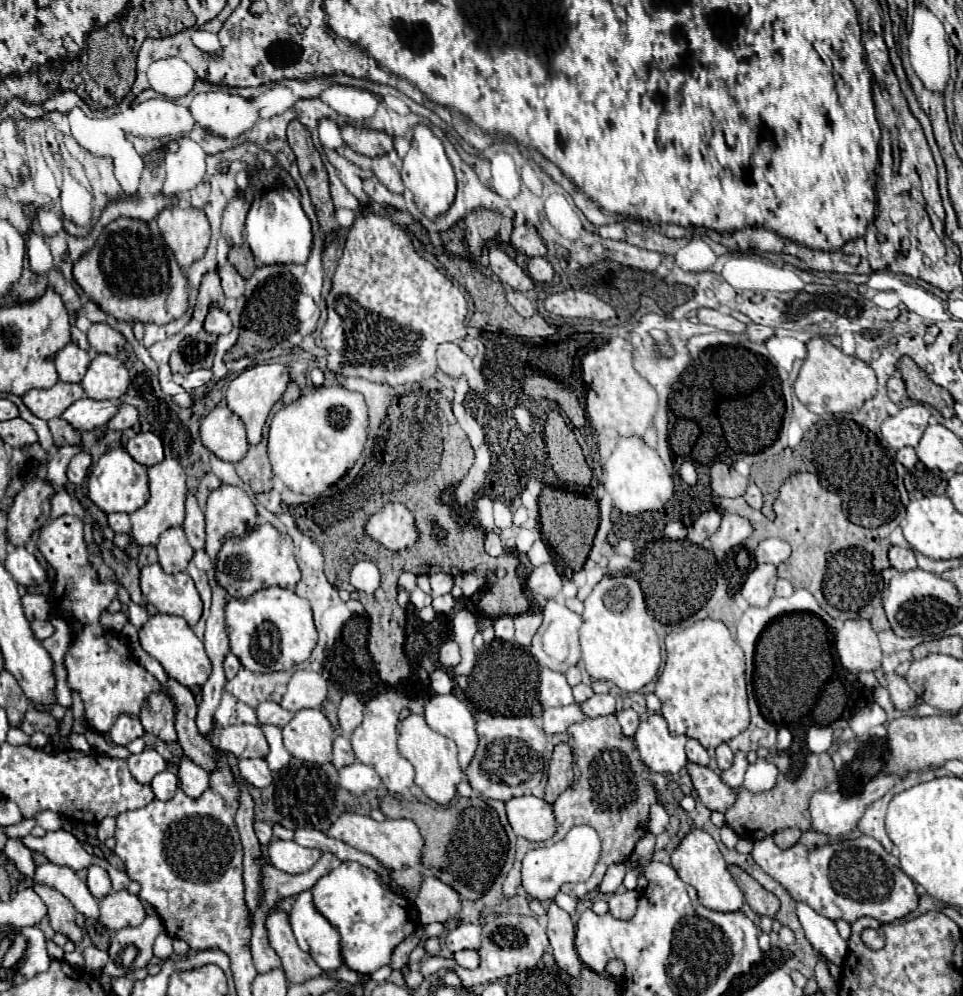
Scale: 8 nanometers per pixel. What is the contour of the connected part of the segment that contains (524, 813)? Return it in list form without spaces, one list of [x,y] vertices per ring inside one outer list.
[[[513,797],[507,801],[507,817],[513,831],[529,841],[547,841],[555,835],[553,807],[539,797]]]

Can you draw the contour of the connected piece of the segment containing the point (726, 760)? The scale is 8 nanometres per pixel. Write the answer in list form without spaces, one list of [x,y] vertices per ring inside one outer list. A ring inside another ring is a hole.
[[[721,743],[715,753],[717,753],[715,759],[717,759],[717,765],[719,765],[721,771],[725,771],[727,767],[731,767],[731,763],[733,763],[733,751],[729,749],[727,743]]]

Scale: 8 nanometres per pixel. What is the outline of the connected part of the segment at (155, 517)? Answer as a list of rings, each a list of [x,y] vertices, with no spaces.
[[[165,459],[149,469],[149,489],[151,497],[149,501],[131,513],[131,523],[133,523],[133,539],[139,545],[155,545],[159,541],[159,535],[171,527],[179,527],[185,517],[185,473],[181,465],[175,459]]]

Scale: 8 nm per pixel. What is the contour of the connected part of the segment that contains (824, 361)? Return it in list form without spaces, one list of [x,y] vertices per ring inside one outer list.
[[[813,337],[807,343],[807,357],[795,381],[795,395],[813,413],[855,413],[867,399],[877,393],[875,371],[857,357],[845,355],[823,337]]]

